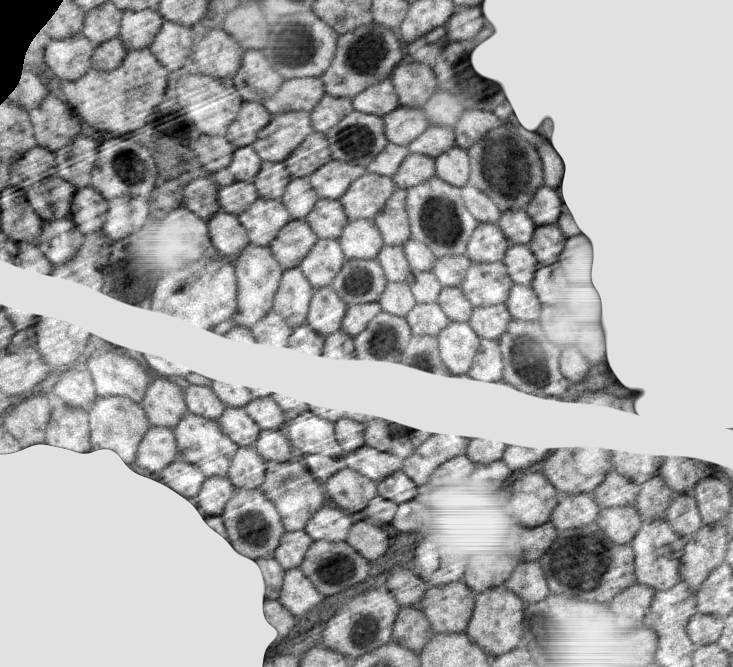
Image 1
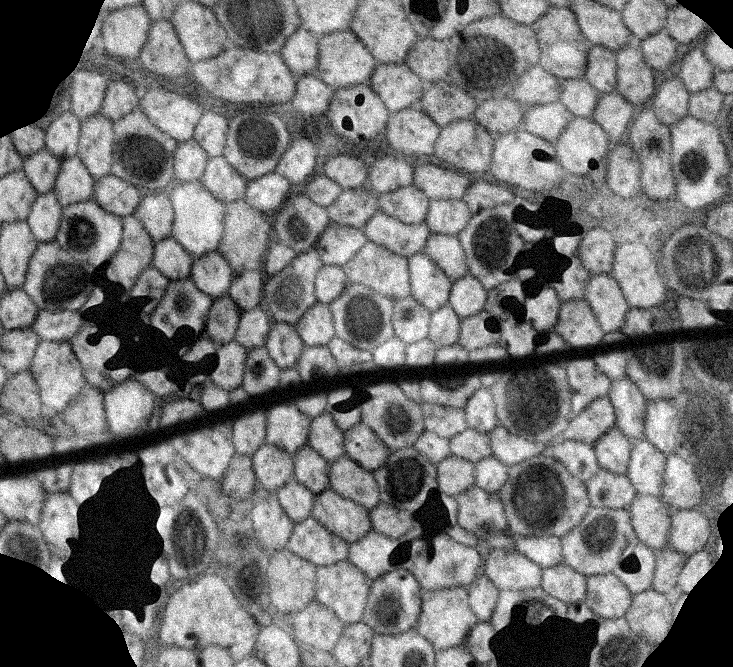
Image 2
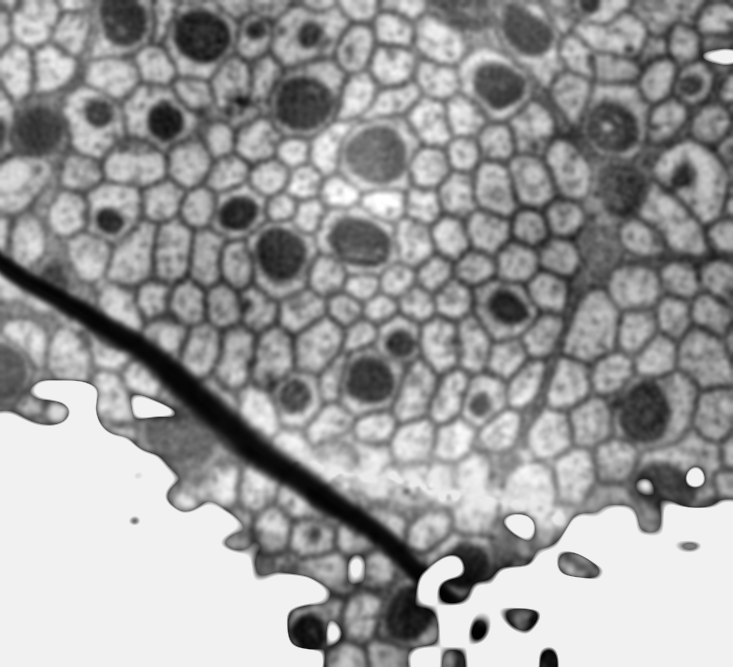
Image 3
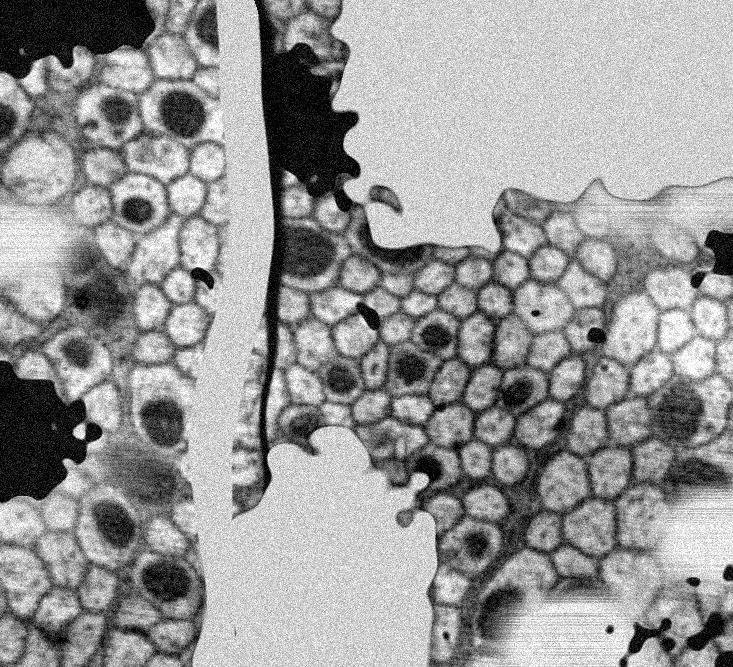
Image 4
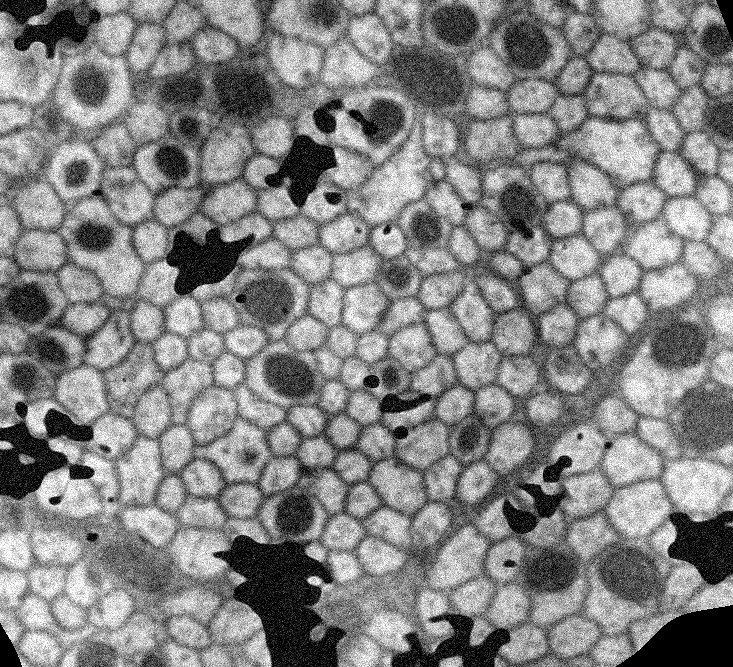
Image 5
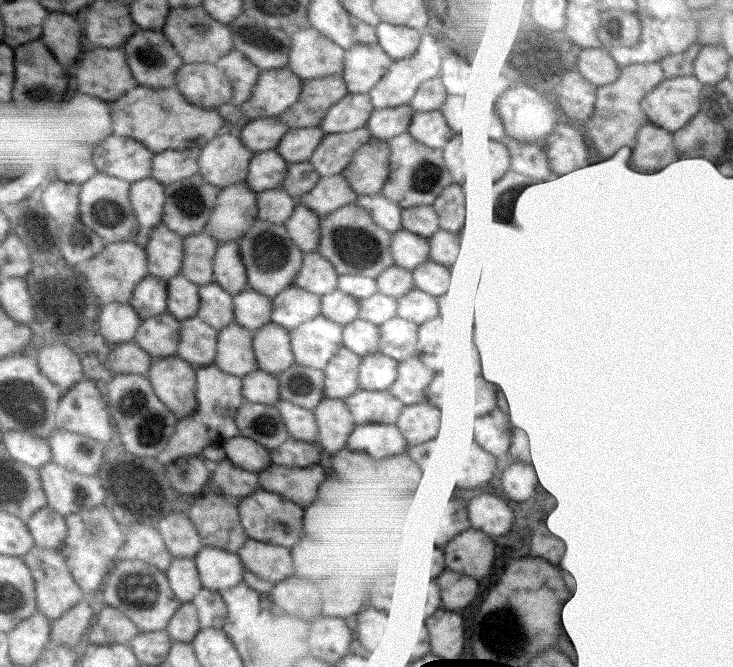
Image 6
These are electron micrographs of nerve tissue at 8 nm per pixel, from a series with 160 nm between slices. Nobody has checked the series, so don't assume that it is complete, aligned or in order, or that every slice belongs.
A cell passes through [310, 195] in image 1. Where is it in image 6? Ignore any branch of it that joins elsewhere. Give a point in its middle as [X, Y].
[217, 305]

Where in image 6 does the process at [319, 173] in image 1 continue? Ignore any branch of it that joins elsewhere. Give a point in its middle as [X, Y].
[230, 272]

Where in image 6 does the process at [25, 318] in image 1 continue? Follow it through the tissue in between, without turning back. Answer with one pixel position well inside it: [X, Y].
[49, 529]

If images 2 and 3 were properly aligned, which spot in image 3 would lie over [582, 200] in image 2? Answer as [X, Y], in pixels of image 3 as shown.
[595, 250]

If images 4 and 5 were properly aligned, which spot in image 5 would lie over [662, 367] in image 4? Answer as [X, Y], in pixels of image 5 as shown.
[496, 575]

